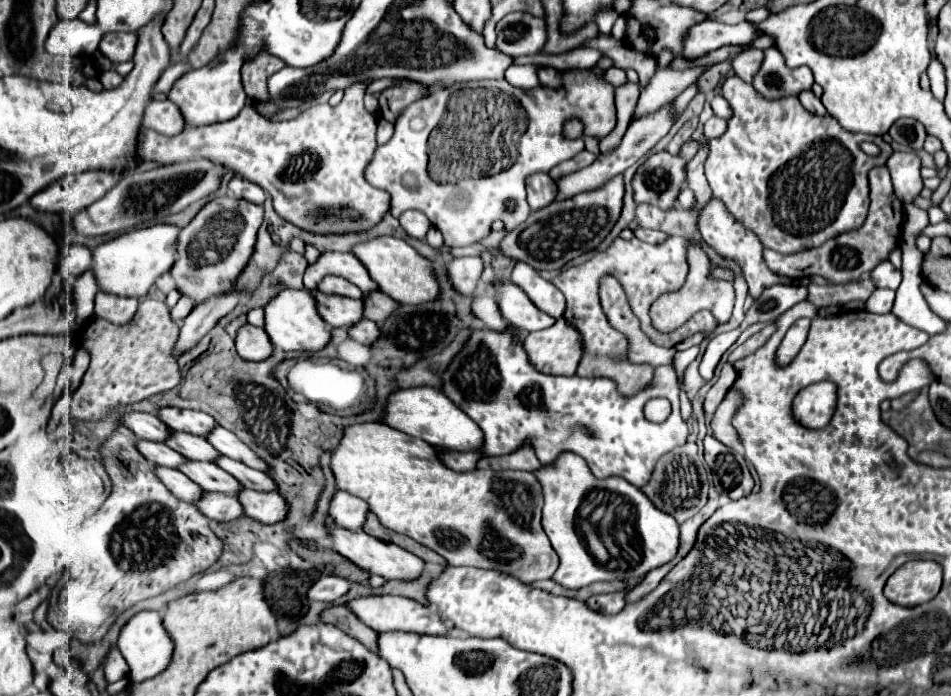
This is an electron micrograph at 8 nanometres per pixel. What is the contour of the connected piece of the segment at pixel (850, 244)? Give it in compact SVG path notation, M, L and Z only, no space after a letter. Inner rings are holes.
M886 166L872 168L868 178L870 178L870 212L868 212L866 222L860 228L844 232L838 238L834 238L832 250L828 250L828 242L826 242L820 248L796 252L790 256L772 252L772 260L768 262L772 272L776 272L780 276L788 276L788 278L804 278L804 276L818 274L818 276L828 278L834 284L846 284L864 272L872 272L880 262L888 260L890 252L894 248L898 248L904 212L902 212L902 208L896 208L894 204L890 204L890 202L900 202L900 200L894 196L894 188L892 188Z

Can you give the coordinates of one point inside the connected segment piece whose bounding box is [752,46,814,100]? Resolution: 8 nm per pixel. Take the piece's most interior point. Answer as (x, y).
(774, 80)

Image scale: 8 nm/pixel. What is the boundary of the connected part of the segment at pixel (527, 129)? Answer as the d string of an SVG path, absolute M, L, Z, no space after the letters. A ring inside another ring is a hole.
M570 70L564 74L564 88L550 90L538 86L536 90L520 92L506 80L480 80L470 84L452 84L436 90L432 96L410 104L394 124L394 136L384 146L376 148L372 162L366 168L366 180L392 196L390 214L400 218L406 210L420 210L428 216L444 236L444 246L476 244L490 234L492 222L502 220L508 230L522 224L530 206L526 204L524 180L536 172L550 172L556 164L574 158L584 150L582 138L566 138L564 124L578 118L584 124L584 134L604 138L616 126L614 88L602 80L602 70ZM506 202L514 202L514 212L508 214Z

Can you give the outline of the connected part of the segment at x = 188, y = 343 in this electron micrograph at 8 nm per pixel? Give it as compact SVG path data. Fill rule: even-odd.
M234 290L228 296L216 296L216 300L210 300L208 304L200 304L200 308L194 308L182 322L178 342L174 346L174 358L180 358L182 352L192 350L198 340L208 334L238 302L240 292Z

